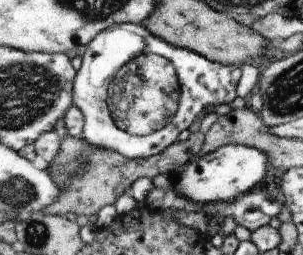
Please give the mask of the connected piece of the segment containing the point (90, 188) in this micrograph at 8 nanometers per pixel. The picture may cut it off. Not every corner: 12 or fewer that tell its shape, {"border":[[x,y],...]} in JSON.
{"border":[[67,134],[47,171],[63,192],[44,214],[97,215],[133,181],[174,176],[200,136],[145,159]]}

